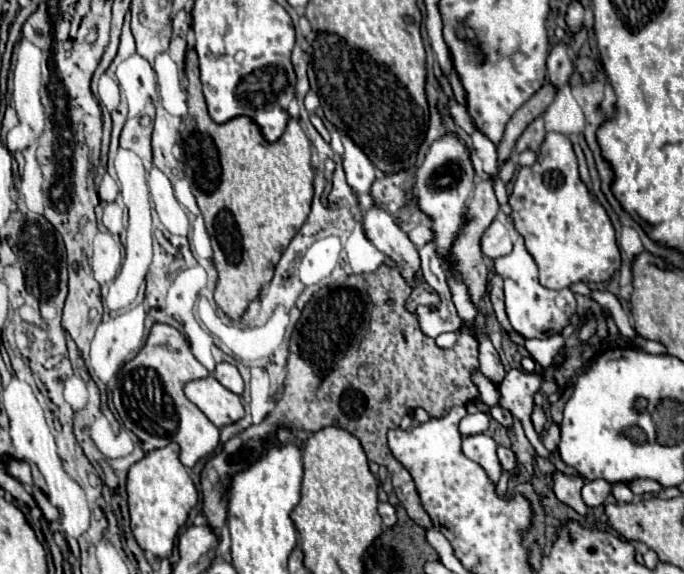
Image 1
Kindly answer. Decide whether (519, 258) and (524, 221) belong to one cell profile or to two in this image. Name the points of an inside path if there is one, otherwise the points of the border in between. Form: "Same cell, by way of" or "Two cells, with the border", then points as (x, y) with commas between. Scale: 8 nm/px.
Two cells, with the border (510, 193), (511, 216), (517, 232), (524, 238), (529, 254), (533, 256), (537, 263), (540, 283), (553, 290), (570, 288)

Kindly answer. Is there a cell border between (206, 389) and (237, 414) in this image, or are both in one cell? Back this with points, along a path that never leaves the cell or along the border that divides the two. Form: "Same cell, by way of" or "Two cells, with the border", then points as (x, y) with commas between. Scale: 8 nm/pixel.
Same cell, by way of (234, 411)

